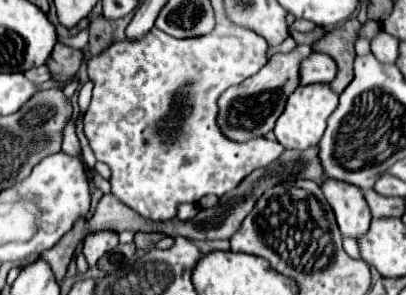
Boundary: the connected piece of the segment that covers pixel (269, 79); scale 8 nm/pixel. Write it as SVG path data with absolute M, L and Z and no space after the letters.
M297 46L289 54L277 52L255 76L243 80L243 84L239 86L227 88L217 100L219 104L217 124L223 136L227 136L233 142L247 142L271 132L275 120L281 116L285 108L289 94L299 86L299 64L307 54L311 54L311 46Z

